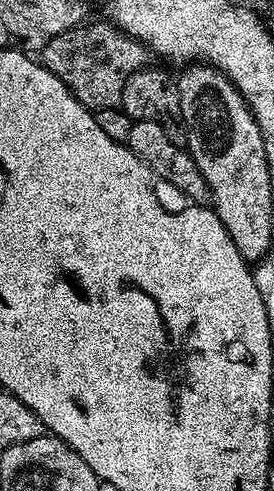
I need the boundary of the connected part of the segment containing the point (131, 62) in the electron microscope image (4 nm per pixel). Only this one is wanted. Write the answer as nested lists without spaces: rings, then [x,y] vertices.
[[[112,22],[89,23],[82,23],[51,38],[51,42],[47,42],[47,46],[40,50],[40,63],[44,64],[47,70],[51,70],[51,74],[60,78],[63,86],[67,86],[67,90],[71,90],[71,94],[85,108],[119,108],[127,78],[131,78],[135,70],[146,67],[147,49]]]

